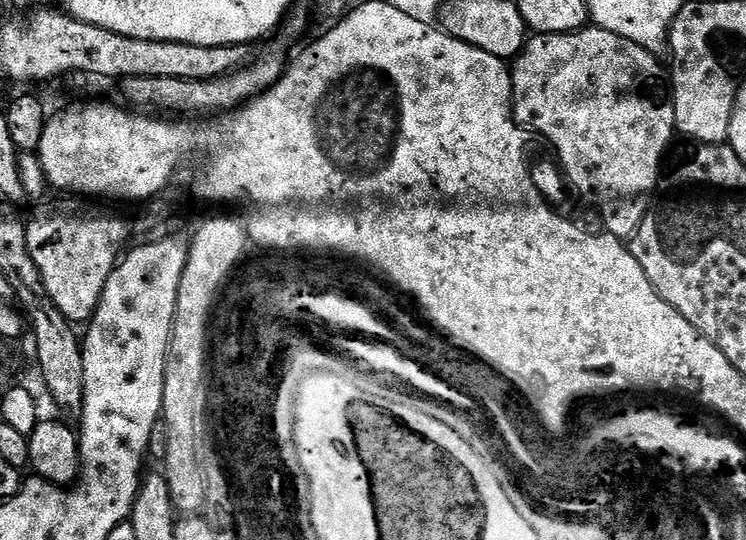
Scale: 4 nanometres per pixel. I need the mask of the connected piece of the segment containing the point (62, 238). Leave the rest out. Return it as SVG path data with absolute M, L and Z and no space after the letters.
M60 198L53 204L40 202L26 220L26 242L30 250L30 258L34 260L34 266L40 271L40 282L44 289L44 295L51 300L53 306L64 315L69 322L87 322L91 320L100 304L106 282L110 278L113 268L121 259L120 247L130 232L130 224L127 224L120 216L111 216L100 208L95 208L95 203L85 202L80 198Z

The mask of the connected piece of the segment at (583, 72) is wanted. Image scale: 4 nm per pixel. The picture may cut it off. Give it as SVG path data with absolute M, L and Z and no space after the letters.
M585 26L578 32L545 32L536 34L525 43L519 56L515 57L512 69L512 111L516 117L517 125L525 129L537 132L545 136L552 143L564 172L568 175L570 183L576 187L580 196L585 196L594 207L600 211L600 220L604 223L603 231L609 236L615 236L617 240L631 241L633 234L642 226L642 218L646 214L650 203L650 197L656 191L656 184L660 181L662 165L665 163L664 151L668 148L672 136L676 132L676 119L674 118L674 106L672 105L672 89L670 76L660 65L661 61L652 52L646 51L642 46L630 42L630 38L622 38L618 34L610 34L610 30L602 30L595 26Z

